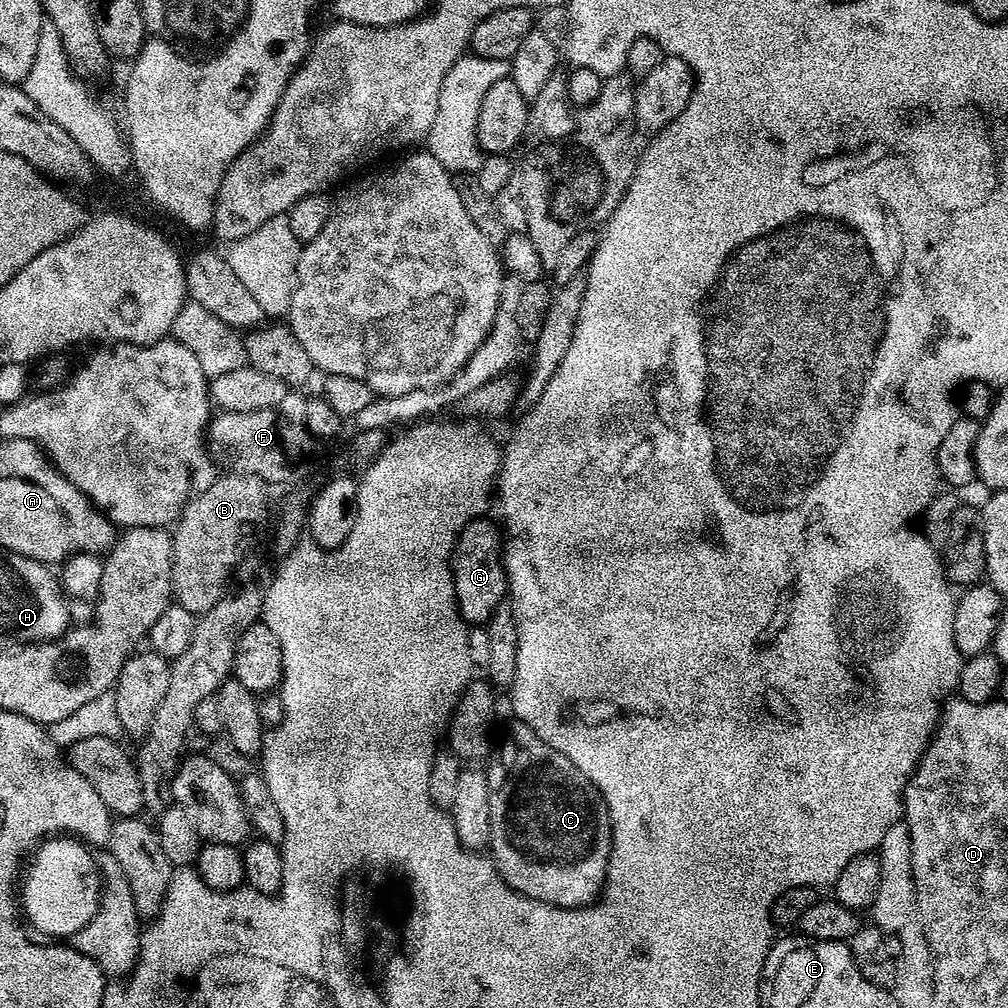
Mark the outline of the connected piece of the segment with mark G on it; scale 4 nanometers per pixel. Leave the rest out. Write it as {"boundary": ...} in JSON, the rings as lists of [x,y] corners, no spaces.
{"boundary":[[[473,518],[469,524],[464,525],[460,537],[456,539],[456,547],[451,549],[450,559],[452,561],[452,581],[456,591],[456,606],[460,617],[468,626],[487,625],[488,619],[498,610],[498,606],[505,603],[507,594],[510,592],[510,576],[506,571],[506,564],[500,561],[500,540],[502,544],[502,532],[485,518]]]}

